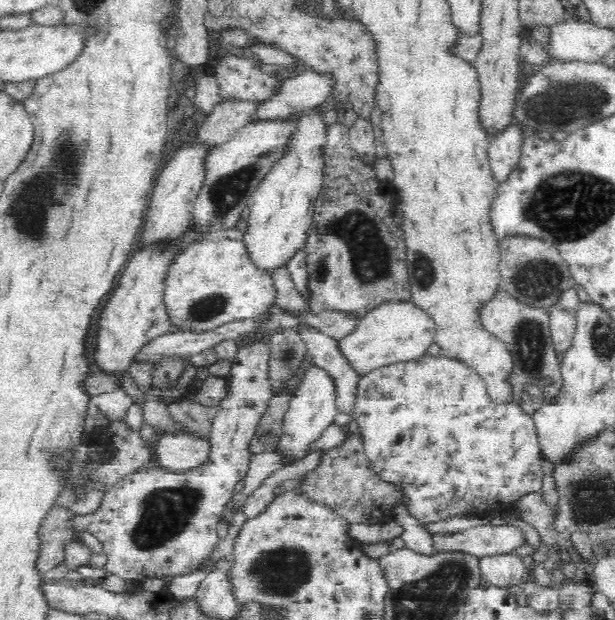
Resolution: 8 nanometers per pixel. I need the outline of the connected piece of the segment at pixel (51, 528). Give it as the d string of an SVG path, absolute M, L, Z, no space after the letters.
M54 506L38 527L38 549L34 568L38 574L46 573L63 561L62 546L68 540L76 540L73 527L67 523L67 519L73 516L67 509Z

